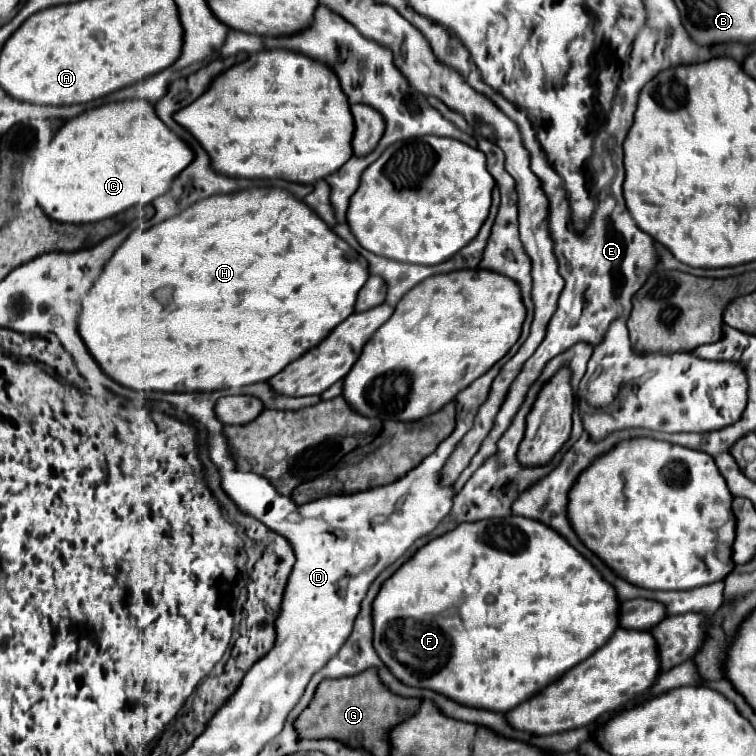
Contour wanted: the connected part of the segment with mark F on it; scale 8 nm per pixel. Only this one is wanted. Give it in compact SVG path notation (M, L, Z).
M511 515L505 519L461 523L447 535L437 537L421 547L393 577L389 577L373 603L373 645L383 663L405 685L445 691L445 695L449 695L451 699L461 699L463 703L469 703L469 707L489 707L489 711L507 713L543 691L553 681L561 679L569 669L601 649L619 629L619 613L621 601L617 597L617 591L613 591L613 585L607 583L595 569L595 565L577 549L573 549L563 535L557 535L557 531L545 527L545 523L537 523L535 519L521 519Z

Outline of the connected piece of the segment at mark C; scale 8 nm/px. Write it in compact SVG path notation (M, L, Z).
M141 99L107 103L67 121L53 141L23 165L21 187L31 191L41 211L59 223L95 223L113 217L131 205L149 205L159 195L167 193L173 179L193 161L193 151L167 129L155 115L151 103Z

